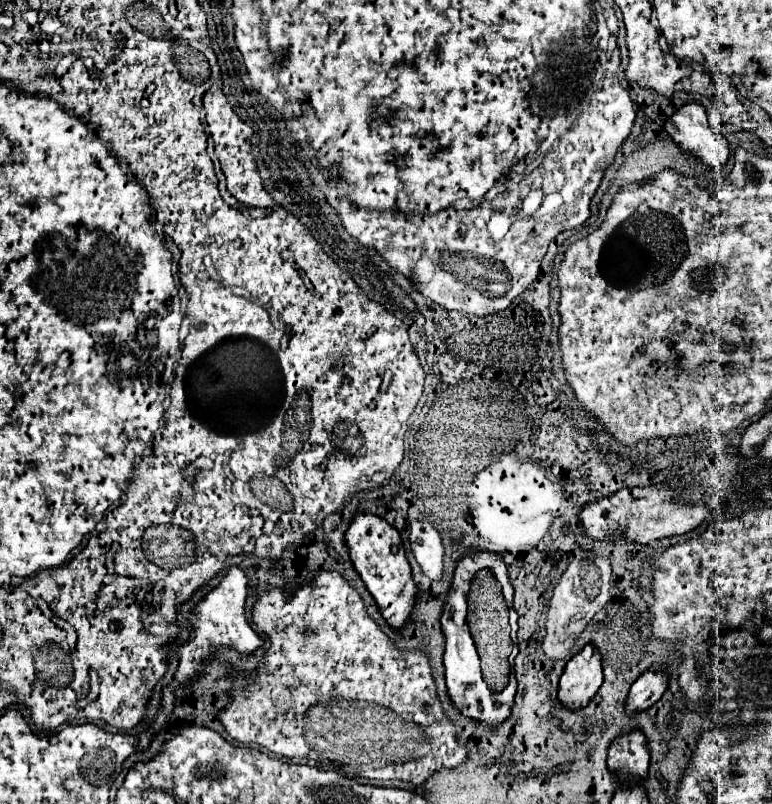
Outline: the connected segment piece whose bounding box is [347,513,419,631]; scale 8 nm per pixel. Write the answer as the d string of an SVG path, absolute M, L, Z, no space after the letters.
M355 515L347 529L347 545L351 551L353 565L361 575L365 587L373 595L383 619L395 629L401 631L411 621L411 611L417 601L417 585L411 577L411 565L405 557L405 547L399 531L395 531L387 521L375 515Z

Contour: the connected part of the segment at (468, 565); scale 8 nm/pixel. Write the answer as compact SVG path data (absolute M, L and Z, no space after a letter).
M477 553L477 555L467 555L459 561L457 569L455 569L455 577L453 577L453 585L451 591L447 595L447 603L445 603L445 611L441 617L441 625L443 625L443 633L447 639L447 649L445 649L445 679L447 679L447 693L453 701L453 705L461 711L461 715L475 719L479 723L485 723L491 729L497 729L499 723L503 723L509 715L511 715L511 697L515 695L515 691L511 693L493 693L487 683L481 679L481 669L479 669L479 655L475 651L473 645L473 637L469 633L467 627L467 595L471 589L473 579L477 577L477 573L481 569L487 569L493 573L493 577L501 583L501 591L507 597L507 605L511 605L513 599L513 587L511 581L507 577L507 567L503 563L503 559L495 553Z

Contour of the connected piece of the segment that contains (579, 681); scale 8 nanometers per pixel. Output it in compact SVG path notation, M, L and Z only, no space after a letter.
M585 645L581 653L569 659L561 683L559 701L567 709L583 709L595 697L603 683L601 655L593 645Z

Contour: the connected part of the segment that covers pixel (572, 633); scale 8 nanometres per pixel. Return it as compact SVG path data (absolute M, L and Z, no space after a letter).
M573 559L563 573L559 585L555 587L549 615L547 615L547 635L543 639L543 651L549 659L559 661L569 657L571 647L575 645L577 637L585 631L589 621L597 611L605 607L609 601L609 579L611 579L611 565L607 559L593 559L593 561L577 561Z

